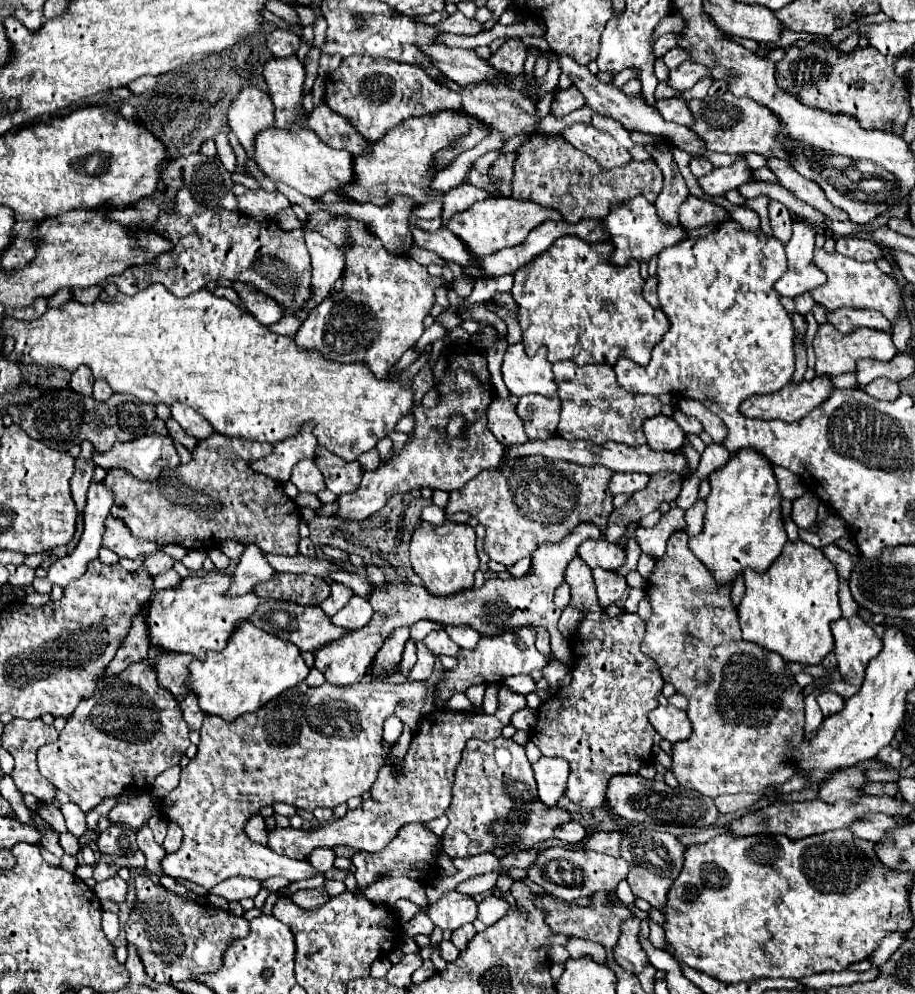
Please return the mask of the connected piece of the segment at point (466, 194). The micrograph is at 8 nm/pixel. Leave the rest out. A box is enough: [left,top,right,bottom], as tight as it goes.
[442,183,489,213]

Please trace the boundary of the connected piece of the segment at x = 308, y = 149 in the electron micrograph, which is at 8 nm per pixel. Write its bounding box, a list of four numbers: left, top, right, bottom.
[253,127,355,199]

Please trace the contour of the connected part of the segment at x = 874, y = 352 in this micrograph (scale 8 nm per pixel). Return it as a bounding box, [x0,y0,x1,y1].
[813,323,897,375]

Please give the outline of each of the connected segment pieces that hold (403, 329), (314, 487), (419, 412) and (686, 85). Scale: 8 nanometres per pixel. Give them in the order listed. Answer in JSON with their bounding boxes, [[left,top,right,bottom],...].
[[295,211,445,381],[291,459,325,493],[335,345,505,521],[669,61,711,91]]

